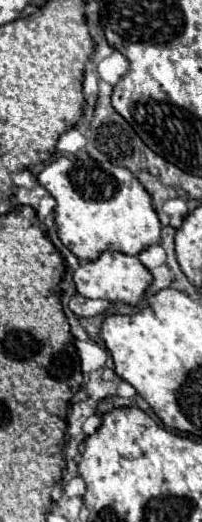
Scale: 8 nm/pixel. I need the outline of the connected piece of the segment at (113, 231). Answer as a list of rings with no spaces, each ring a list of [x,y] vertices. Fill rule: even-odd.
[[[60,157],[46,165],[36,175],[36,181],[54,197],[54,225],[58,237],[78,259],[96,259],[106,249],[136,255],[144,247],[160,241],[160,221],[152,199],[126,167]]]

